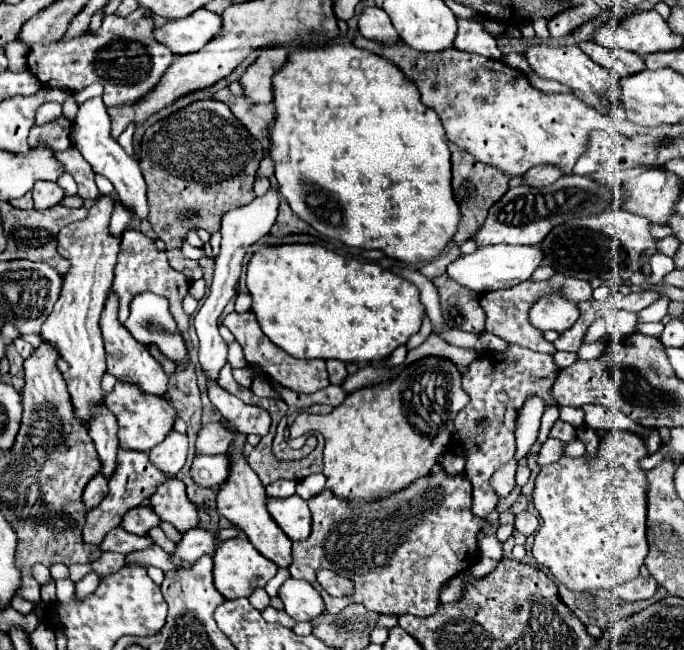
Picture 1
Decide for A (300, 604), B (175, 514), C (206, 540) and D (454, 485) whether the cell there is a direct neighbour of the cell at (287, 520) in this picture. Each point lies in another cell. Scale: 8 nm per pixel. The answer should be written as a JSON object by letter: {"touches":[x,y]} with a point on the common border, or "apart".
{"A":"apart","B":"apart","C":"apart","D":{"touches":[311,524]}}

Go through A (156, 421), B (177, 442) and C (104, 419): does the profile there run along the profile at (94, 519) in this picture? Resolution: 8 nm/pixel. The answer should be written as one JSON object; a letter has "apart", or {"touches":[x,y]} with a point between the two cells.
{"A":{"touches":[133,450]},"B":{"touches":[156,465]},"C":{"touches":[116,465]}}

